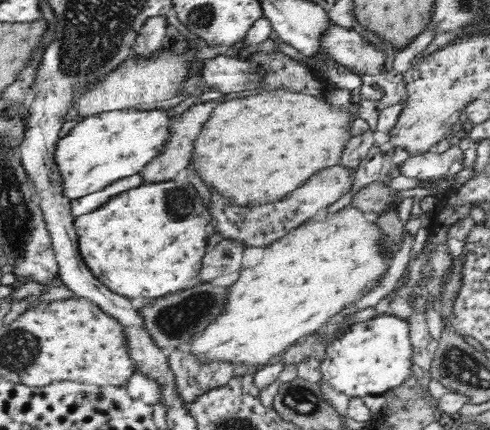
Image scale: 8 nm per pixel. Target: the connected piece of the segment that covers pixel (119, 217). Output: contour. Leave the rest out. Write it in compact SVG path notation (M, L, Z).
M178 176L172 182L144 184L118 196L110 198L104 206L90 214L76 218L76 230L80 238L80 250L90 266L90 270L106 282L110 290L126 298L162 298L166 294L184 290L200 274L202 258L206 254L208 220L204 218L204 200L198 196L196 188Z

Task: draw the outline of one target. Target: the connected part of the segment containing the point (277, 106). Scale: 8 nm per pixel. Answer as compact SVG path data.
M288 89L249 92L216 104L210 122L206 122L206 130L202 130L196 142L194 160L202 168L202 178L216 186L230 202L251 207L278 202L303 186L310 176L314 177L320 170L341 165L344 150L354 137L354 119L344 106L332 104L325 96Z

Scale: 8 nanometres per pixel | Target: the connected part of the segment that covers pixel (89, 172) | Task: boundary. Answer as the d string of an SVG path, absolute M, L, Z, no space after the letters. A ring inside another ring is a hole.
M129 108L98 114L78 122L64 138L60 138L57 145L56 161L65 181L65 196L74 199L78 196L86 196L108 184L140 172L142 166L146 166L150 160L154 161L154 158L160 154L160 150L164 150L164 146L171 142L174 118L176 117L168 109L136 110Z

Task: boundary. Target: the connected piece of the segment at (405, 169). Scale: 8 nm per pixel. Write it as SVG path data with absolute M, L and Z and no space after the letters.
M452 146L446 152L426 152L398 161L400 176L418 178L420 181L436 182L452 180L464 170L466 156L460 146Z

